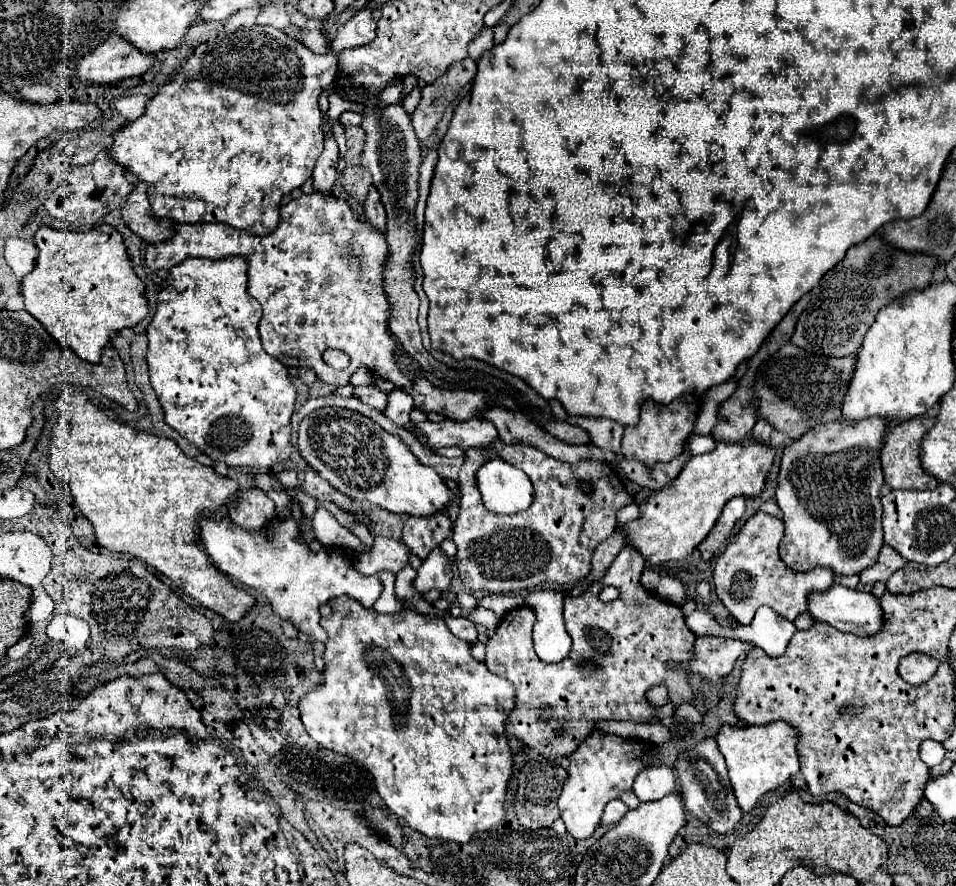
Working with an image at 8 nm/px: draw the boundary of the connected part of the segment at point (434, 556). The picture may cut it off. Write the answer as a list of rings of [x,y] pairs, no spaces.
[[[433,549],[429,557],[423,561],[421,569],[417,571],[413,585],[419,593],[427,593],[431,589],[445,591],[451,585],[451,579],[453,579],[453,567],[449,557],[441,549]]]

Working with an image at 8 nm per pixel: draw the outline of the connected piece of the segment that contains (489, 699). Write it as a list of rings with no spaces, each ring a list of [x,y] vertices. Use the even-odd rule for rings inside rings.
[[[333,597],[327,605],[321,607],[321,625],[329,635],[329,639],[325,643],[327,649],[323,653],[325,683],[299,699],[297,707],[301,711],[301,721],[305,725],[305,731],[321,747],[325,747],[337,755],[345,755],[345,757],[351,757],[351,759],[363,763],[367,767],[367,771],[373,775],[377,793],[381,795],[385,805],[395,815],[405,819],[409,827],[413,827],[415,831],[423,833],[427,837],[469,843],[475,833],[489,831],[489,829],[497,827],[499,823],[503,823],[505,821],[505,803],[507,803],[507,799],[505,799],[507,797],[507,783],[513,773],[513,751],[509,747],[509,739],[505,733],[507,717],[509,717],[511,709],[515,709],[515,687],[511,685],[511,681],[489,673],[485,663],[475,661],[471,657],[469,643],[455,637],[447,629],[445,621],[439,617],[425,617],[415,611],[399,611],[393,615],[383,615],[383,613],[377,613],[375,609],[361,607],[357,601],[353,601],[349,597]]]

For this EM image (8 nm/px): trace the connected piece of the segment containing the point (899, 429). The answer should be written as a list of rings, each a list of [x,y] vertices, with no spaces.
[[[915,417],[915,419],[901,421],[899,425],[891,427],[889,433],[885,435],[885,445],[881,451],[881,465],[883,465],[883,473],[885,473],[885,483],[891,489],[921,489],[921,491],[925,491],[925,489],[935,489],[939,485],[939,481],[935,477],[925,473],[925,469],[921,467],[921,461],[919,461],[921,439],[933,425],[935,425],[933,417]]]

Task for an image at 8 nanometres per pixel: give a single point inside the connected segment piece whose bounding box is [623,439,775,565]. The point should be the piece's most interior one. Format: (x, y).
(673, 521)

